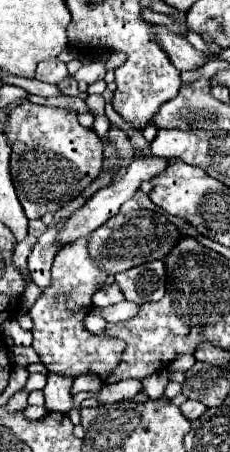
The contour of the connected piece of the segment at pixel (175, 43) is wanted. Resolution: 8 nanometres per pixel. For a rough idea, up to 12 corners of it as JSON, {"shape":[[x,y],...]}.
{"shape":[[155,26],[159,46],[177,70],[197,70],[207,56],[187,38]]}

